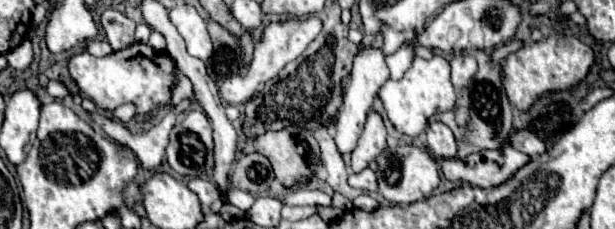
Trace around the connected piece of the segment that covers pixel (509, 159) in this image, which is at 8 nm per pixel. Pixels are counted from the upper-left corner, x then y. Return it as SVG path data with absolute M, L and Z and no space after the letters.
M510 144L496 150L482 150L464 160L442 160L444 176L452 182L466 180L472 186L494 188L508 182L532 158Z

